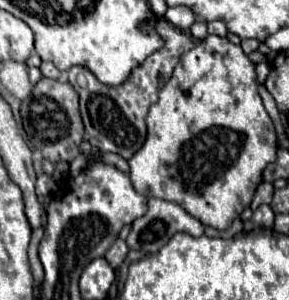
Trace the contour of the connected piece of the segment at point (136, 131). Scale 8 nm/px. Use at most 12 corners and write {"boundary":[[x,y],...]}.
{"boundary":[[159,17],[165,39],[119,87],[85,67],[75,85],[89,143],[123,159],[147,137],[145,115],[195,47],[189,33]]}

